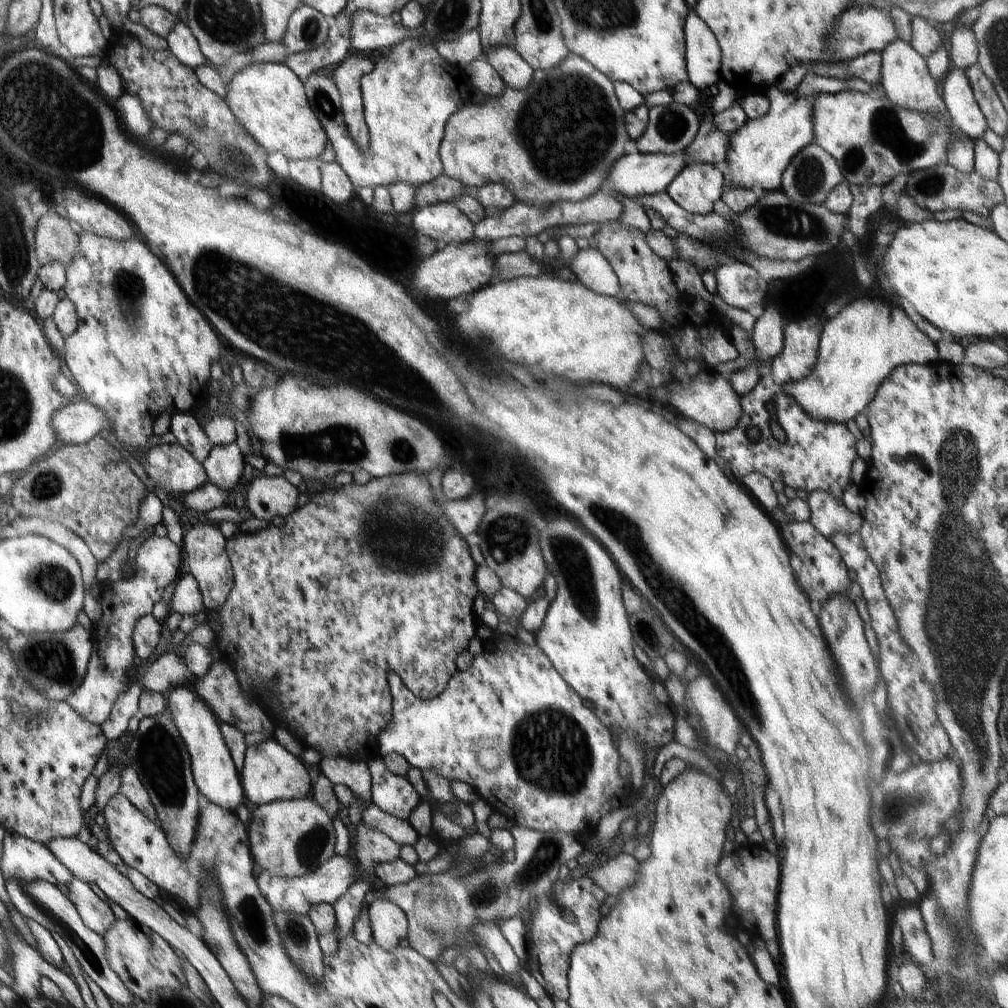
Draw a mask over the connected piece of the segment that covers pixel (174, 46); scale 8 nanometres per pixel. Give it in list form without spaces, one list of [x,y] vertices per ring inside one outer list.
[[[179,19],[174,25],[172,32],[165,38],[169,49],[176,58],[187,66],[195,69],[206,65],[206,58],[200,50],[198,41],[194,38],[189,26]]]

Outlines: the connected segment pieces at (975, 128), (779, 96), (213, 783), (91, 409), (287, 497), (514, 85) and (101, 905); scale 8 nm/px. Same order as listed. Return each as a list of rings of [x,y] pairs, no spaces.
[[[965,69],[950,70],[942,78],[943,101],[958,132],[973,141],[982,139],[988,125],[969,85]]]
[[[775,84],[768,88],[768,114],[757,119],[748,119],[727,138],[726,160],[730,168],[726,184],[730,187],[760,186],[767,192],[780,189],[784,170],[794,155],[813,141],[811,110],[815,96],[801,98],[796,91],[784,92]]]
[[[186,685],[174,687],[168,694],[168,710],[172,722],[180,733],[186,750],[191,758],[191,771],[197,789],[210,802],[226,810],[235,812],[240,804],[247,804],[242,786],[241,775],[236,770],[230,751],[224,742],[219,727],[219,720],[213,710],[205,704],[193,688]]]
[[[85,399],[64,405],[53,414],[51,428],[56,433],[58,445],[79,445],[94,435],[111,437],[111,422],[105,414]]]
[[[282,475],[255,477],[246,492],[245,513],[271,523],[275,516],[286,518],[298,507],[297,498],[300,493]]]
[[[494,47],[487,51],[487,61],[500,75],[506,87],[519,91],[531,83],[534,69],[513,49]]]
[[[72,877],[67,884],[68,898],[78,911],[82,922],[96,934],[103,935],[118,919],[110,905],[103,902],[90,885],[78,877]]]

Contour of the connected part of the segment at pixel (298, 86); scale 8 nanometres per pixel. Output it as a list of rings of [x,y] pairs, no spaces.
[[[254,63],[237,72],[227,86],[224,98],[234,116],[254,140],[269,152],[282,152],[286,158],[305,161],[319,158],[327,145],[327,134],[309,105],[303,82],[282,63]]]

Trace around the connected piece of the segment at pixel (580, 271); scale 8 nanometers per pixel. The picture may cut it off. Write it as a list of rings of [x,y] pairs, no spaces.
[[[580,249],[571,258],[569,268],[579,282],[601,295],[621,298],[618,277],[598,249]]]

